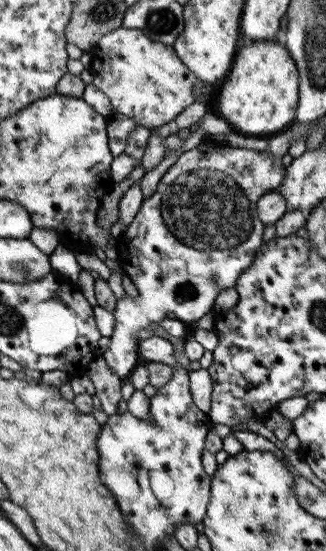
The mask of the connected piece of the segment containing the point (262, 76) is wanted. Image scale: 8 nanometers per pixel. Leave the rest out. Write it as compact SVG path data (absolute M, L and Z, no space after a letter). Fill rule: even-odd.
M263 40L241 45L225 79L219 97L219 111L237 133L268 139L293 127L299 102L299 75L291 54L280 42Z

